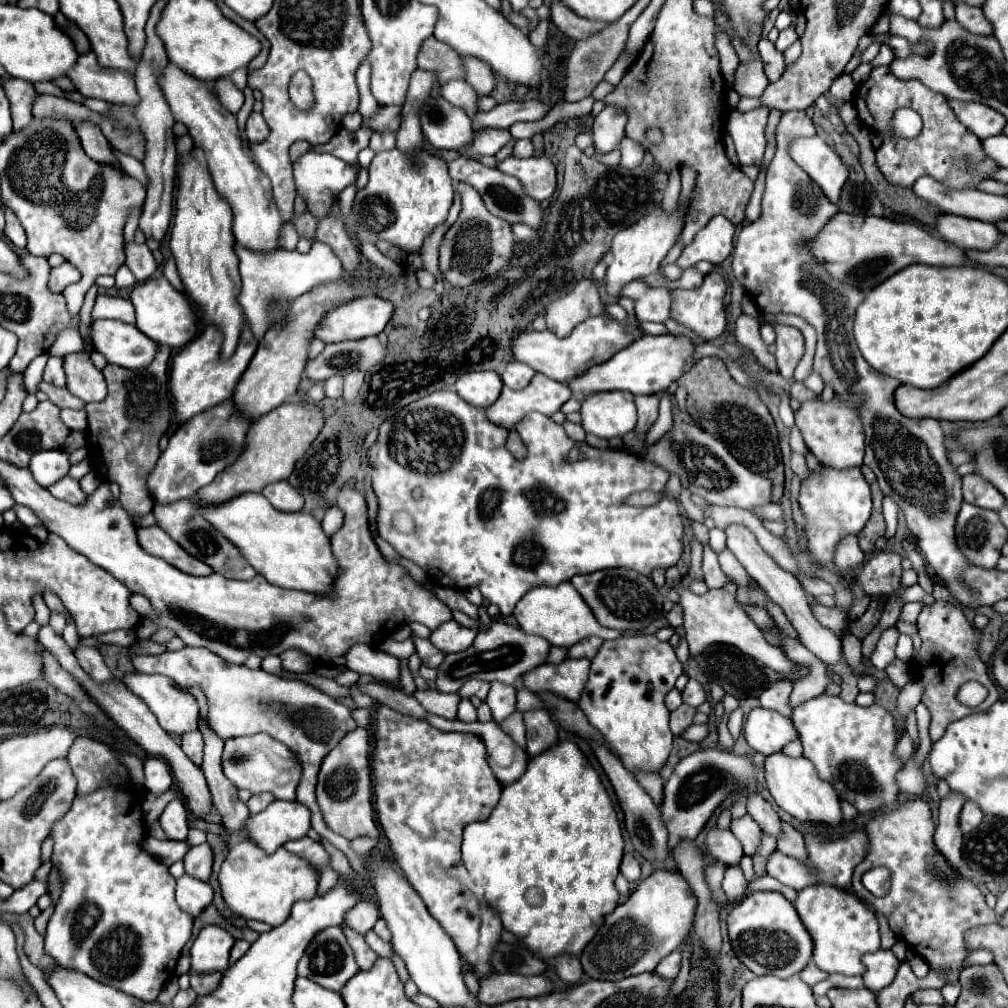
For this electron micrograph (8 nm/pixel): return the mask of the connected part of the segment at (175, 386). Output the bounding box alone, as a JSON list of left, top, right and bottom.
[171,323,259,423]

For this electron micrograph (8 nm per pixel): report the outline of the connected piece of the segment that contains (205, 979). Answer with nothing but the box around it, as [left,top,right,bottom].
[191,971,221,995]

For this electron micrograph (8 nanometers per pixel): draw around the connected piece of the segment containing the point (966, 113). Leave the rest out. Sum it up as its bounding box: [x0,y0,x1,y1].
[947,99,1007,141]

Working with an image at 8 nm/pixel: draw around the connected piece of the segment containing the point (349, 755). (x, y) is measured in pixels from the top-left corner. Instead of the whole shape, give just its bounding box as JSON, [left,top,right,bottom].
[317,727,379,839]

